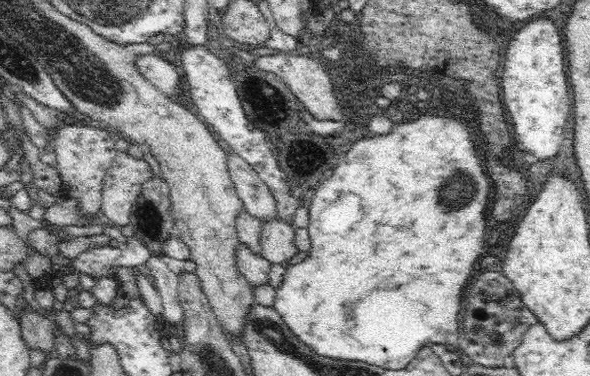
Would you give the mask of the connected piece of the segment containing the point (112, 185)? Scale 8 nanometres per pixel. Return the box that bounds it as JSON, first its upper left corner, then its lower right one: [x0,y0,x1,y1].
[99,150,153,226]

